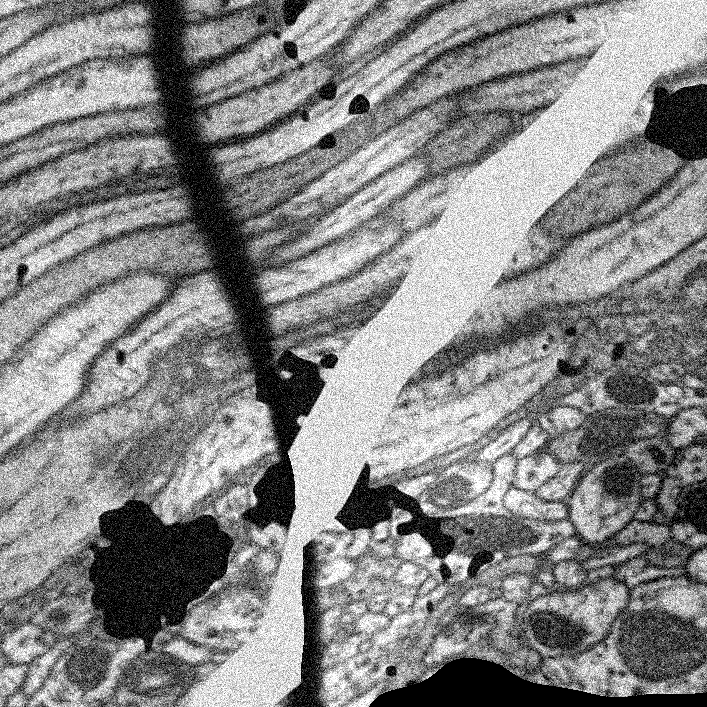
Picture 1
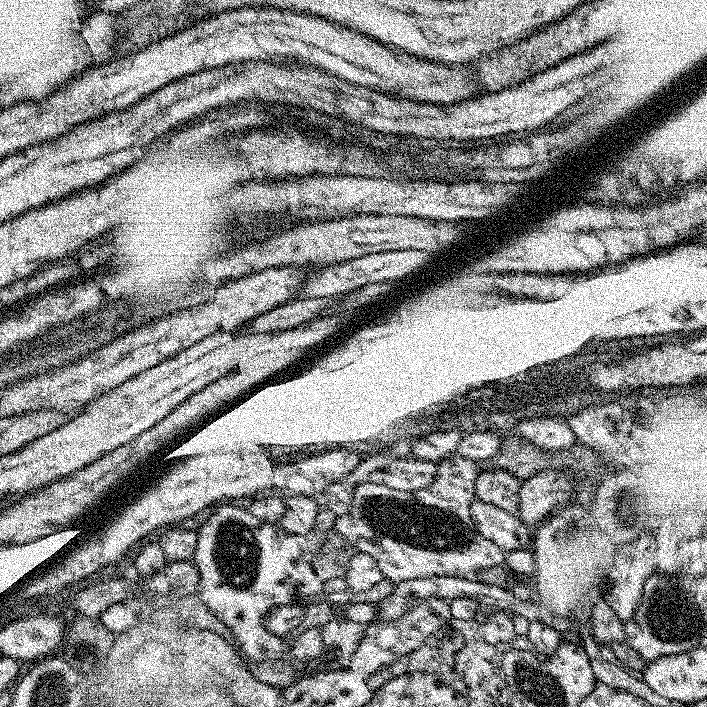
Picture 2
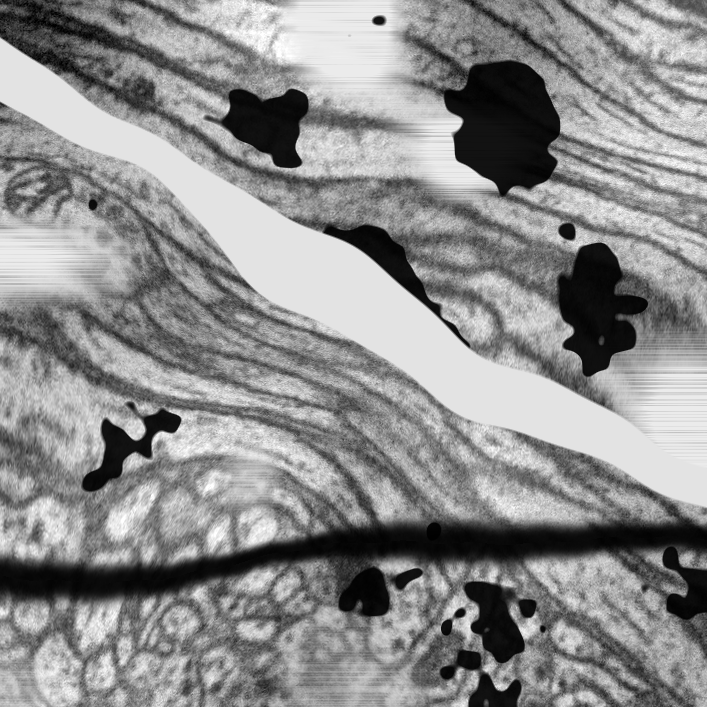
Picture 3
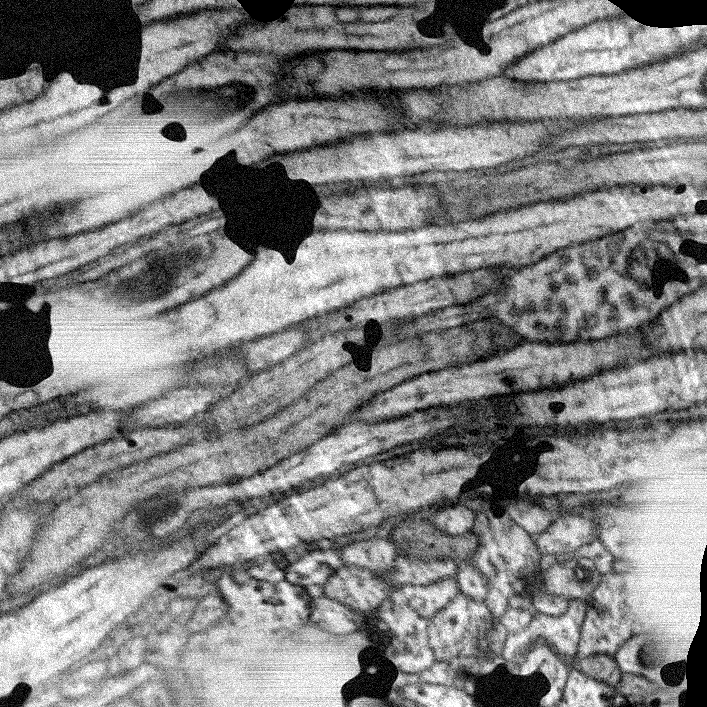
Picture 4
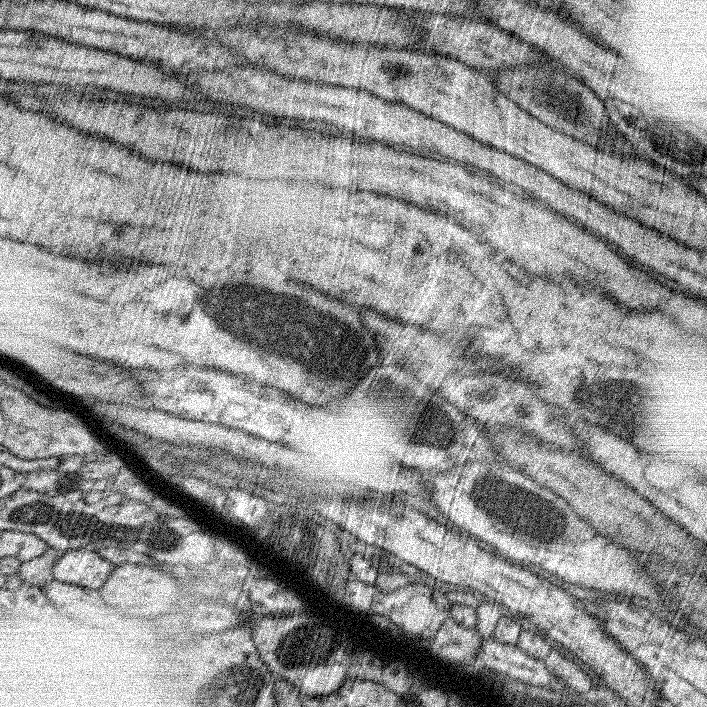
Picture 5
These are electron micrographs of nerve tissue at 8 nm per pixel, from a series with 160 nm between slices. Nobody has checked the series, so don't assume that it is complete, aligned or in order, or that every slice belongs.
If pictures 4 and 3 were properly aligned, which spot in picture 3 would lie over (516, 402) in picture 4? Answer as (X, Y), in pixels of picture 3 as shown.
(157, 373)

